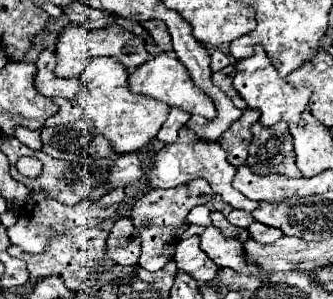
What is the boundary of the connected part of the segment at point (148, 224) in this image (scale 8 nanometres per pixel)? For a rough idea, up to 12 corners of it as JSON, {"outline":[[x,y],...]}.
{"outline":[[202,178],[150,190],[132,208],[138,266],[170,262],[188,212],[212,200]]}

